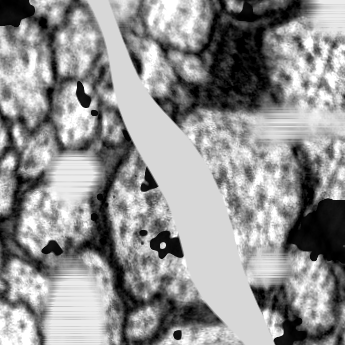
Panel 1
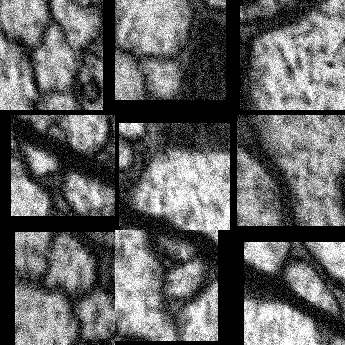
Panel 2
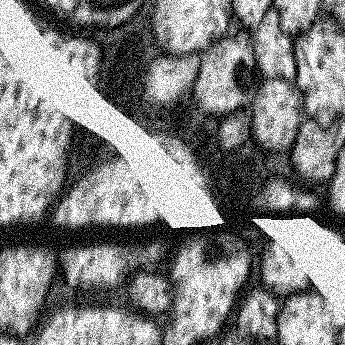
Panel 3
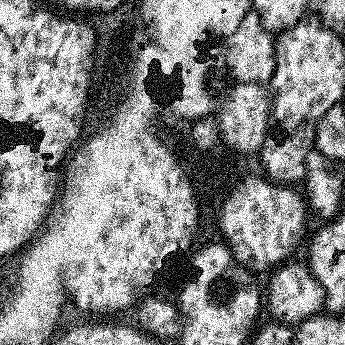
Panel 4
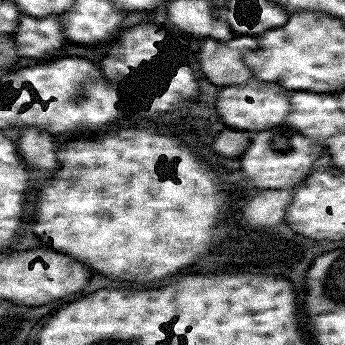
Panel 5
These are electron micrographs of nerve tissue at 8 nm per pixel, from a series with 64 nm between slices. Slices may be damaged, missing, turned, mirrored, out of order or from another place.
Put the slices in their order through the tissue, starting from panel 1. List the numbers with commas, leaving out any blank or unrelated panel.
1, 2, 5, 3, 4

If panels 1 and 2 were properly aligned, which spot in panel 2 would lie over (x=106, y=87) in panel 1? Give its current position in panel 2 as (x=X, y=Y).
(x=89, y=101)

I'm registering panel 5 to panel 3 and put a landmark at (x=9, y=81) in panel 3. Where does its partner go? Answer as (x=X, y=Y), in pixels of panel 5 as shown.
(x=273, y=344)

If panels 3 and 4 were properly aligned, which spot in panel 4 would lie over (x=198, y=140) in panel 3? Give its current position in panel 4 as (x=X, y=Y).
(x=176, y=139)

